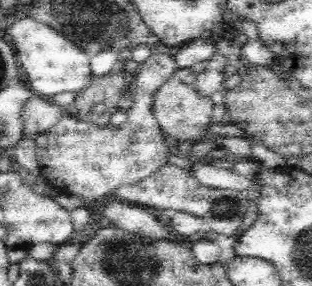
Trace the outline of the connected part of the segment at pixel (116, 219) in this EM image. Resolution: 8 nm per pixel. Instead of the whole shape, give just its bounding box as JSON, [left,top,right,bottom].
[101,199,173,242]

